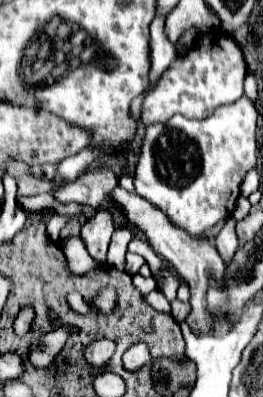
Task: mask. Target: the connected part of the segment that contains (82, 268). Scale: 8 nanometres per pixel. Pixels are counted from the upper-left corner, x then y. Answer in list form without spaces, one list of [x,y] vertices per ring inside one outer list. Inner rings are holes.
[[[65,238],[61,248],[69,260],[69,270],[73,270],[73,274],[85,274],[89,270],[101,268],[101,264],[93,256],[89,256],[81,238]]]

